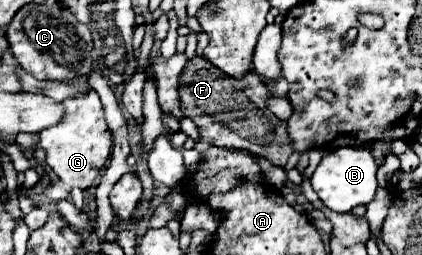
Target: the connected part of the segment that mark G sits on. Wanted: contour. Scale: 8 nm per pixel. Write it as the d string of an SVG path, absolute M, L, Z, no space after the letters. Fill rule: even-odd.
M94 90L78 92L74 98L64 100L62 106L66 108L62 120L50 128L44 128L42 132L36 132L38 144L34 148L24 148L22 154L32 166L36 166L34 150L42 148L46 152L46 164L58 174L58 178L64 184L86 190L94 184L96 176L100 174L100 170L104 168L112 152L112 136L104 122L104 110L102 110L100 98Z

